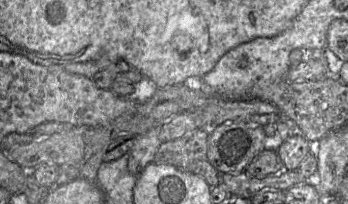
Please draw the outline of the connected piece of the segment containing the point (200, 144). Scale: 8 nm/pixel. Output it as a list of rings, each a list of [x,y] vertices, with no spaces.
[[[198,128],[182,138],[162,142],[153,162],[201,176],[212,188],[218,186],[224,173],[220,173],[208,159],[209,129]]]

